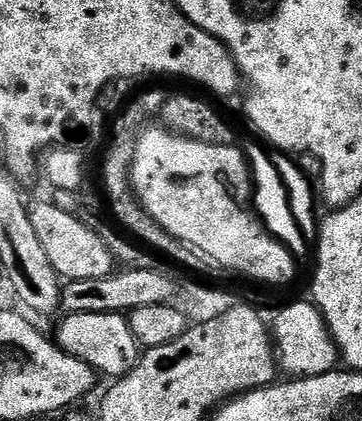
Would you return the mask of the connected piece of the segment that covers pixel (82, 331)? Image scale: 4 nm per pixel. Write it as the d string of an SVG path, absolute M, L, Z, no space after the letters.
M77 313L64 314L62 318L53 334L54 342L65 353L88 363L100 376L111 375L112 380L117 380L128 375L138 365L141 348L129 329L126 314Z

